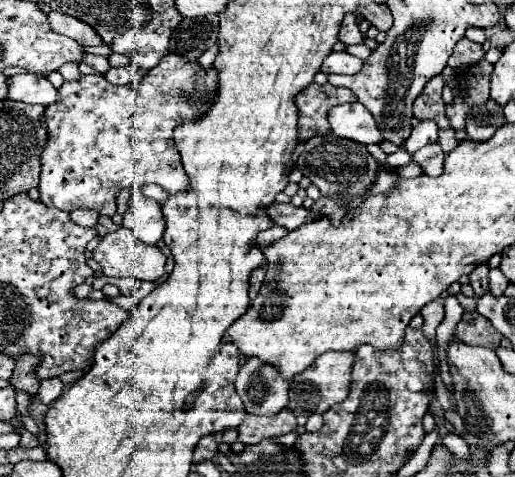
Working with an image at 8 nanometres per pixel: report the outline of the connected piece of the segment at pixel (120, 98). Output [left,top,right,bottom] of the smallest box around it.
[41,54,217,214]

